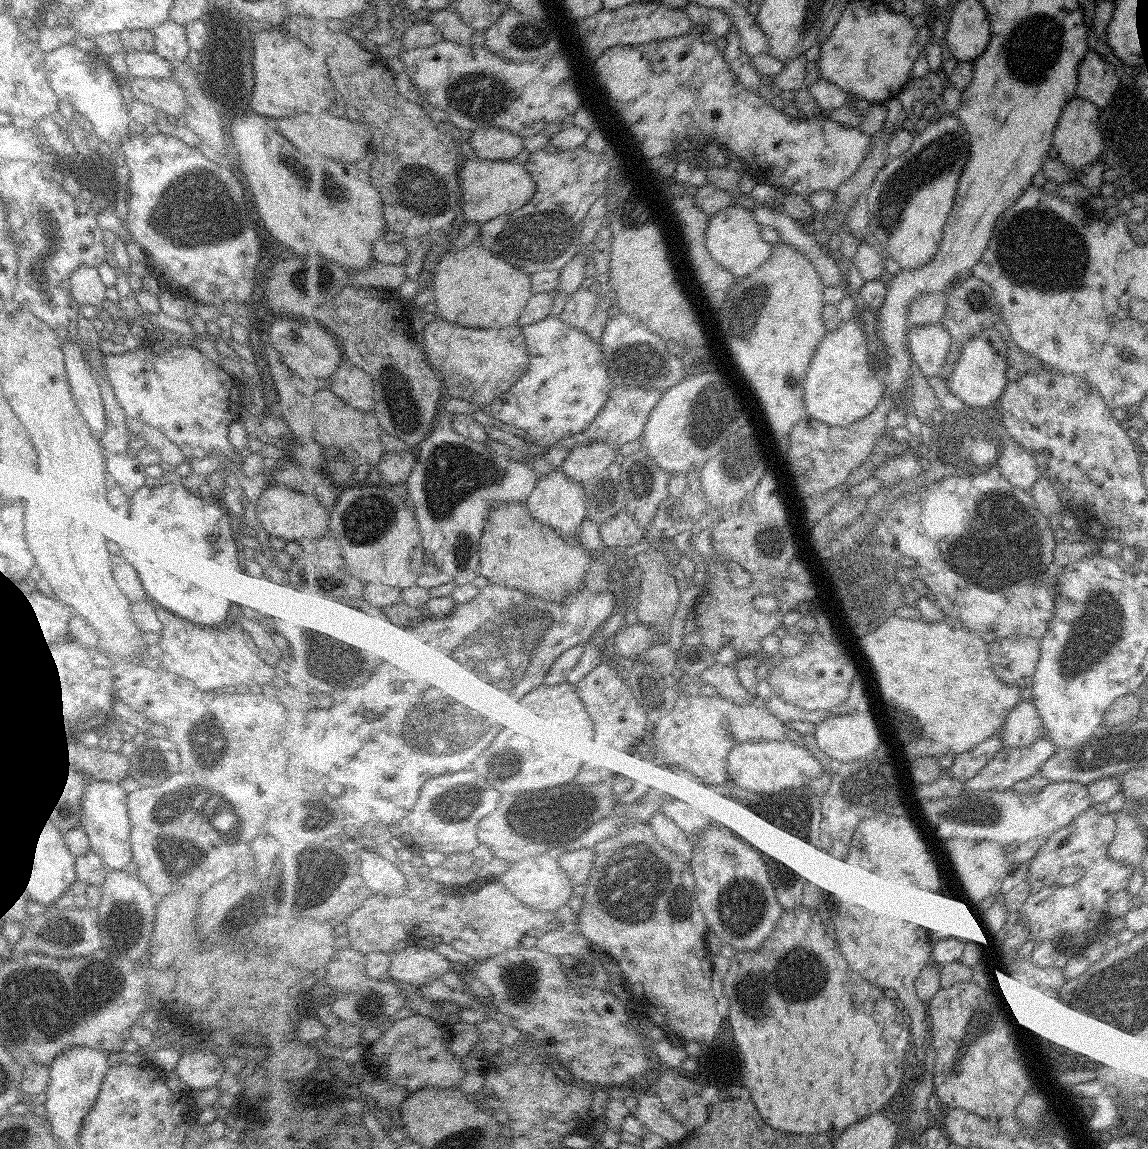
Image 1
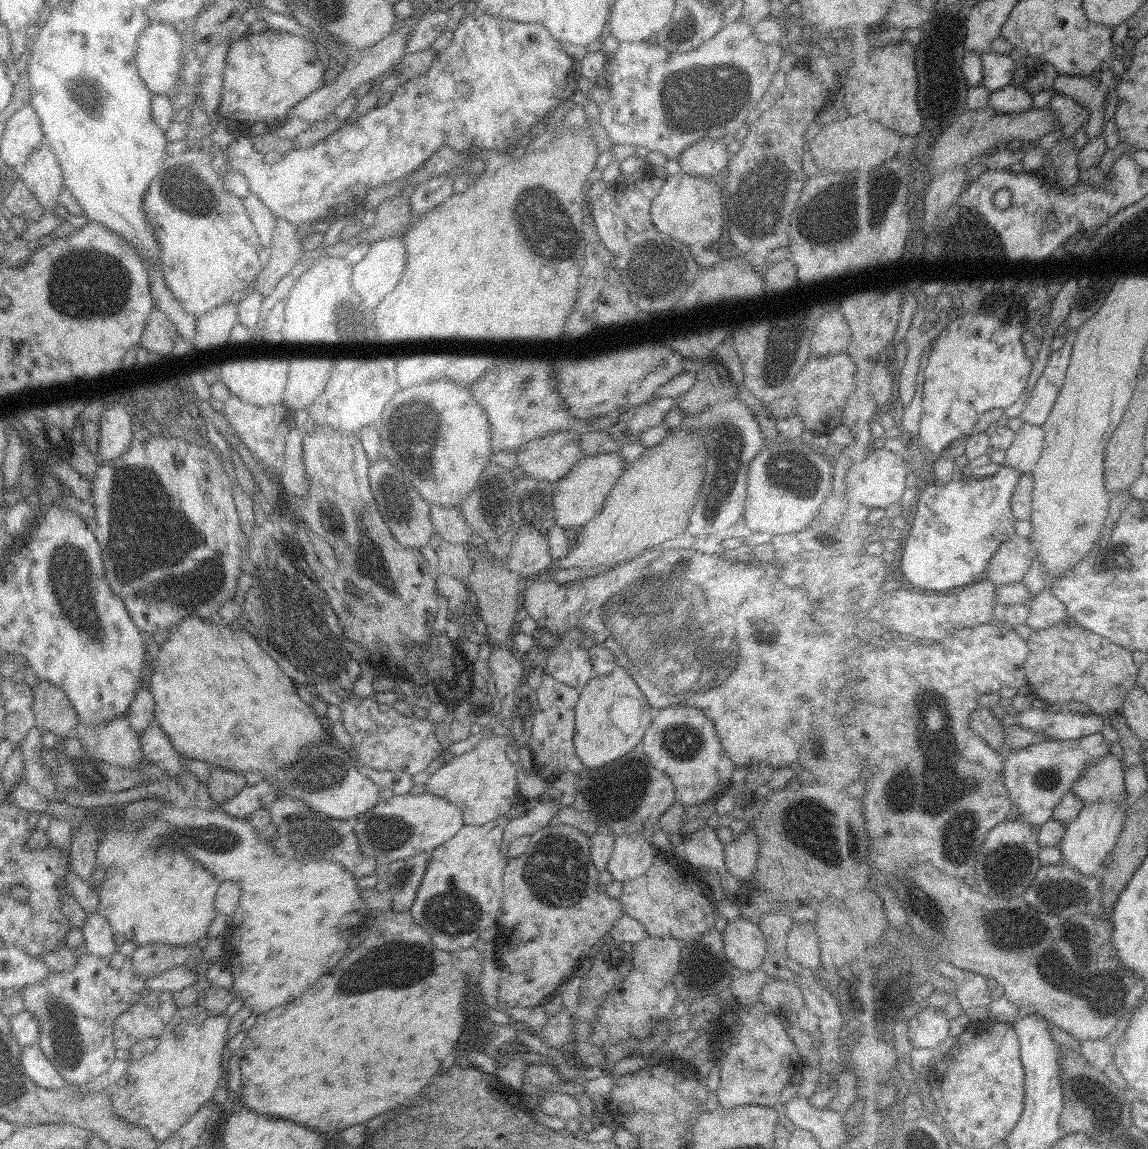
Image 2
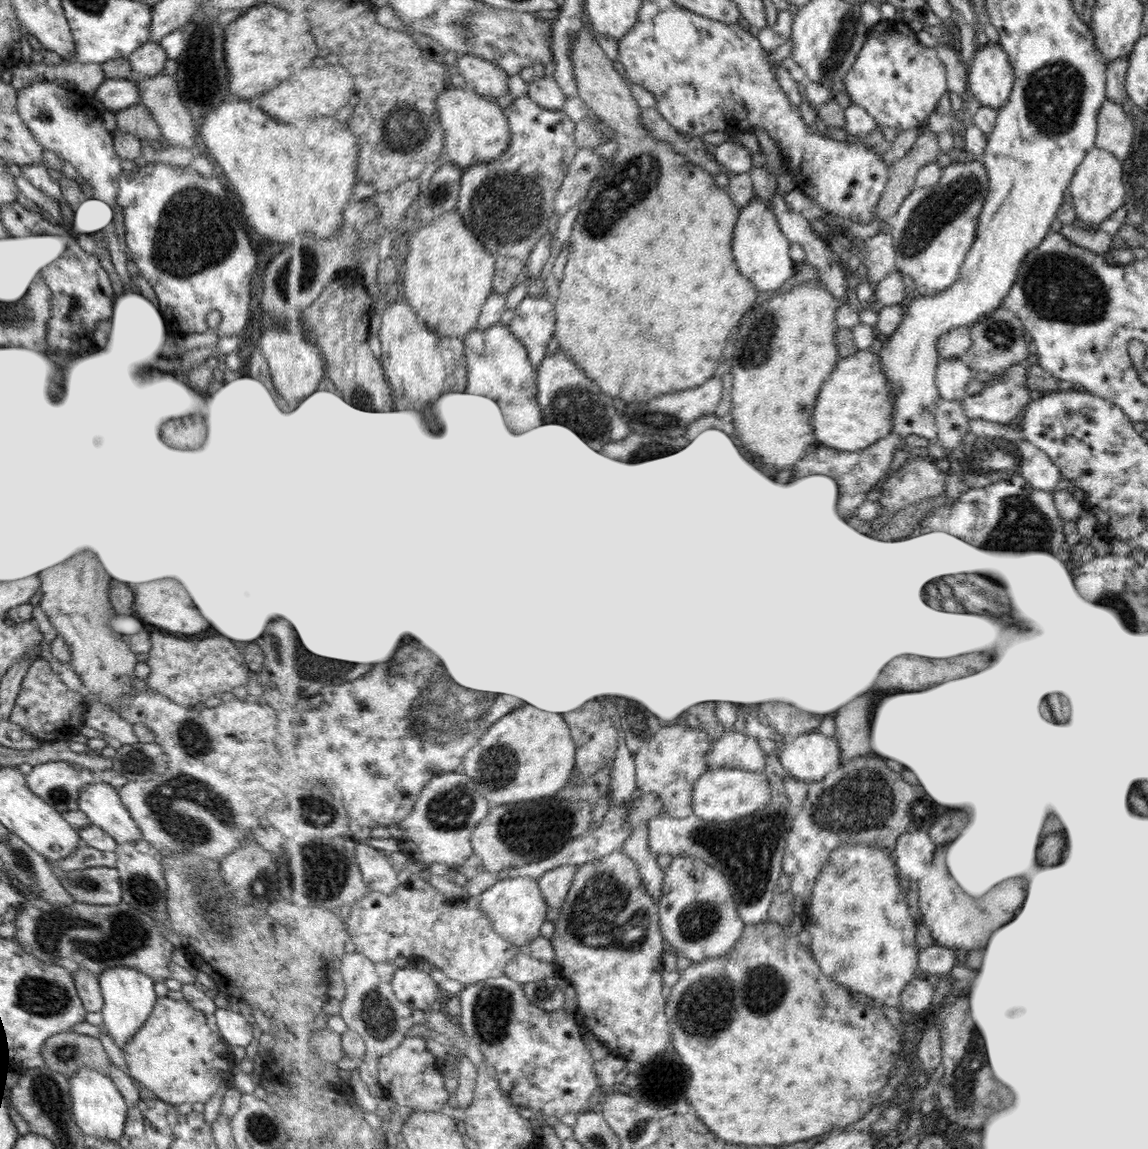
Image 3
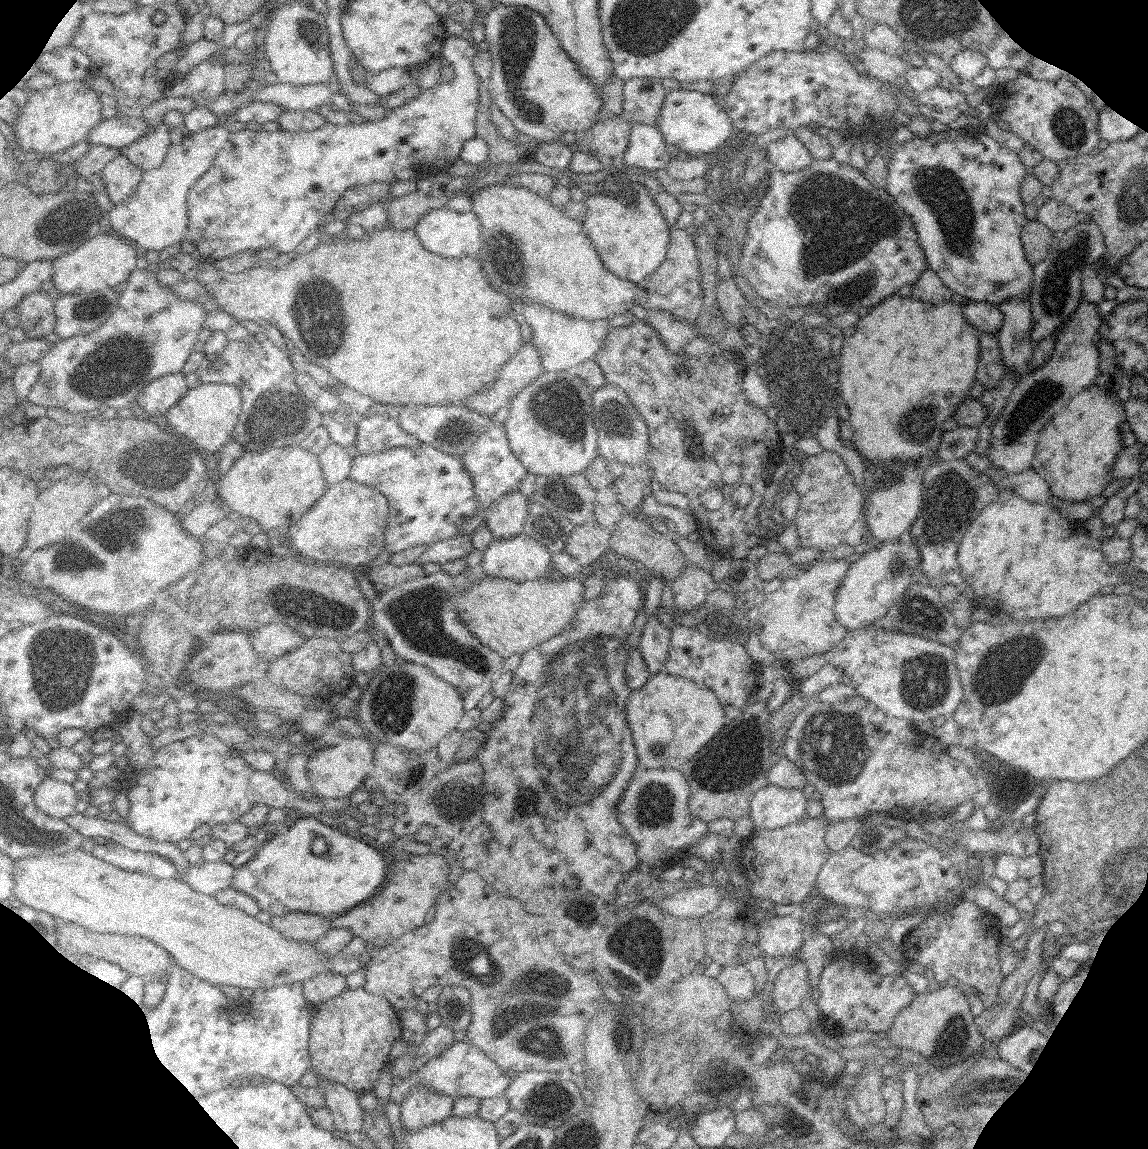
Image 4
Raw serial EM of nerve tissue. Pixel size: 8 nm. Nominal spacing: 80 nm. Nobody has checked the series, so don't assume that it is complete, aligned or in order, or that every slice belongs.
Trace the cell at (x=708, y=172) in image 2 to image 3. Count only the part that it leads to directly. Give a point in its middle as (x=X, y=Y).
(x=482, y=76)

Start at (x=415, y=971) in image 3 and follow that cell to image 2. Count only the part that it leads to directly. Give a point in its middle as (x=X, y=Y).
(x=742, y=944)

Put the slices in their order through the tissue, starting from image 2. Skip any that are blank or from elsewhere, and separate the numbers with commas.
2, 4, 1, 3

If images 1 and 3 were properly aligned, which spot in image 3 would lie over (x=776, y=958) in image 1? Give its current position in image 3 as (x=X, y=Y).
(x=734, y=972)

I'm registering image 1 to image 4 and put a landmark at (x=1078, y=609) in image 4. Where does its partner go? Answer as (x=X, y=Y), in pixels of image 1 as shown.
(x=871, y=990)

